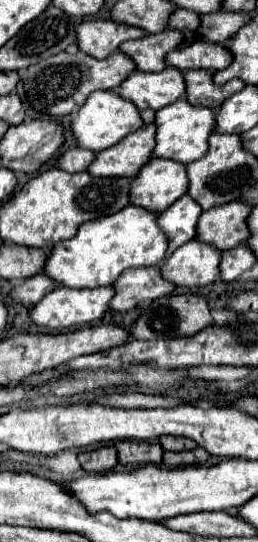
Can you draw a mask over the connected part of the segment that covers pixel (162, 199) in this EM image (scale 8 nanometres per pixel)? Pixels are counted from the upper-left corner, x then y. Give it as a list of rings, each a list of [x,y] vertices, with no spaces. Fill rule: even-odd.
[[[152,159],[146,163],[132,181],[132,205],[146,207],[148,211],[166,211],[176,199],[188,193],[186,165],[170,159]]]

